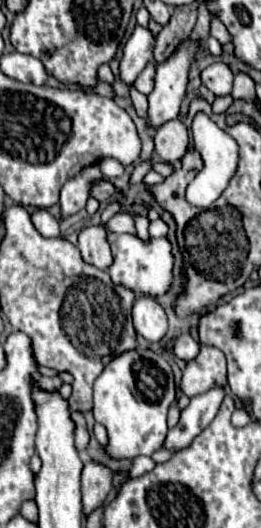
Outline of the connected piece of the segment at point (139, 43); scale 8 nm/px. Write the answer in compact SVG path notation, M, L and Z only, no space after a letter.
M136 27L132 37L126 41L120 59L120 79L132 87L142 69L152 61L154 37L148 29Z

